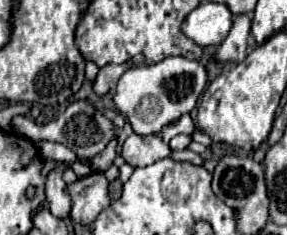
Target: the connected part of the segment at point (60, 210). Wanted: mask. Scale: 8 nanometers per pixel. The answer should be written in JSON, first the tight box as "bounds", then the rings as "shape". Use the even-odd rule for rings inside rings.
{"bounds":[47,163,71,219],"shape":[[[61,163],[59,169],[51,171],[47,175],[47,203],[49,203],[49,211],[59,217],[59,219],[67,219],[71,213],[71,199],[67,193],[67,183],[63,181],[63,171],[67,165]]]}

